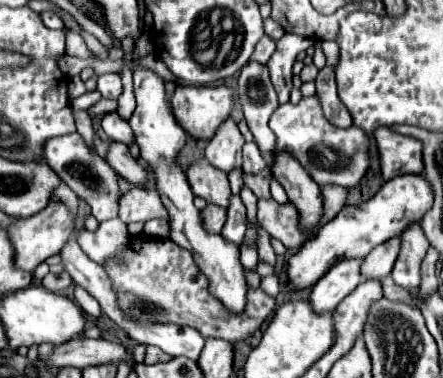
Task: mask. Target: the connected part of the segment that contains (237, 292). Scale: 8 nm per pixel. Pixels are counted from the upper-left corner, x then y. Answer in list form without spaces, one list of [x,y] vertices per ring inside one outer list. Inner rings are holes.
[[[137,68],[133,72],[133,82],[135,82],[135,96],[137,96],[137,108],[129,120],[135,142],[141,148],[141,158],[147,160],[147,164],[155,172],[157,180],[157,192],[169,212],[171,218],[171,240],[177,242],[179,246],[187,248],[193,254],[193,260],[197,268],[207,276],[209,280],[209,292],[229,310],[235,314],[241,314],[247,304],[247,280],[245,280],[245,270],[239,262],[239,248],[233,248],[233,244],[225,244],[221,236],[209,236],[201,228],[201,216],[199,210],[193,206],[193,192],[187,184],[185,174],[181,172],[177,164],[177,152],[185,144],[185,132],[177,124],[171,108],[167,106],[165,100],[165,88],[163,88],[163,78],[155,76],[149,70]]]

